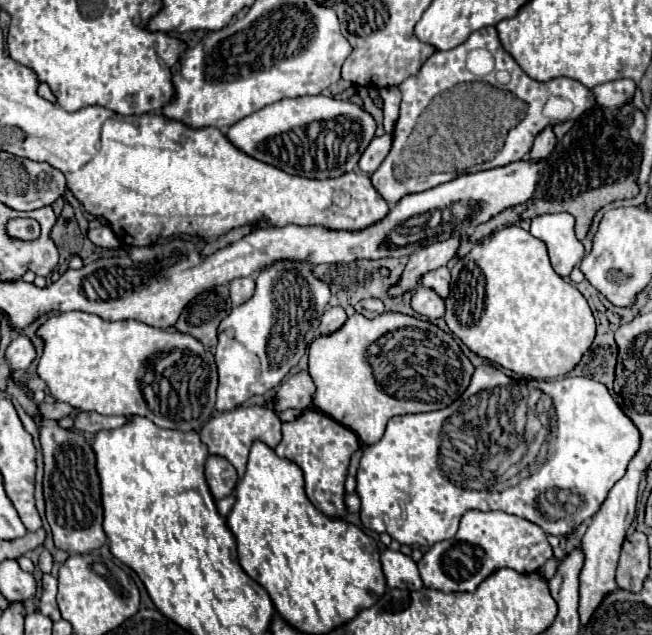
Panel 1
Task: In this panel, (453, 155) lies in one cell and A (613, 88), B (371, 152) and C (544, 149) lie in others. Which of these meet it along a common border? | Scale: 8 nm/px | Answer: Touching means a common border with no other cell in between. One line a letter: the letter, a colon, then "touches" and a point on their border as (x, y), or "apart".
A: touches (592, 96)
B: touches (385, 156)
C: touches (537, 134)

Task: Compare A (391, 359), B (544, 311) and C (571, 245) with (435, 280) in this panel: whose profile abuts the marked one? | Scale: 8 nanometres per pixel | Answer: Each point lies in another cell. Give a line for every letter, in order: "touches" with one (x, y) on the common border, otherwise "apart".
A: apart
B: touches (450, 283)
C: apart

